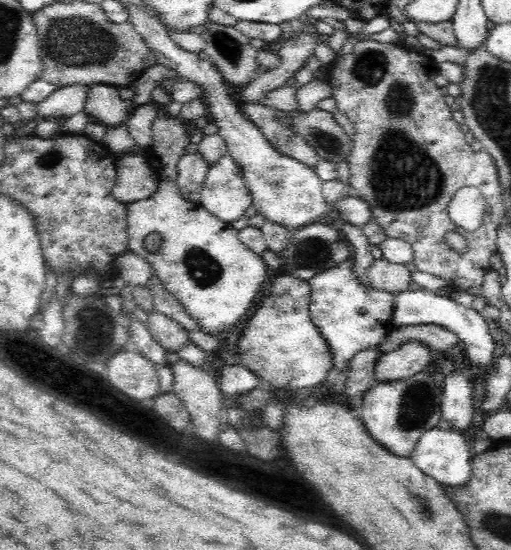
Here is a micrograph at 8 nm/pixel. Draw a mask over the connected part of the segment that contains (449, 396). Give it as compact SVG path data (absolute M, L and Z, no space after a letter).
M451 371L442 378L442 424L460 431L469 427L476 408L473 406L473 384L459 373Z

